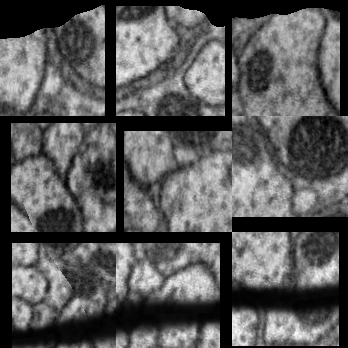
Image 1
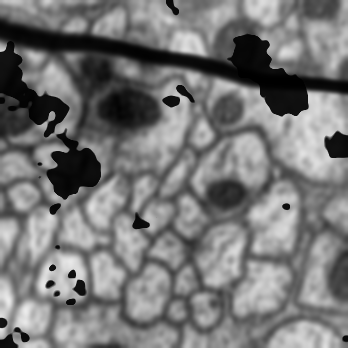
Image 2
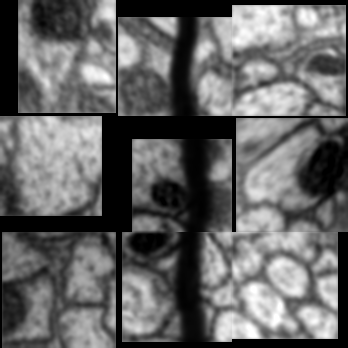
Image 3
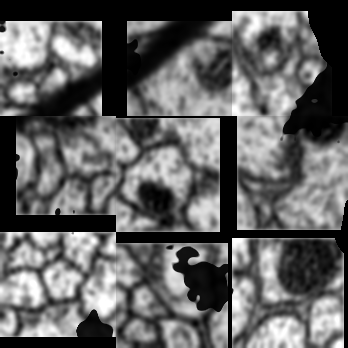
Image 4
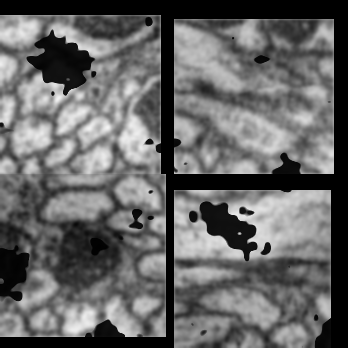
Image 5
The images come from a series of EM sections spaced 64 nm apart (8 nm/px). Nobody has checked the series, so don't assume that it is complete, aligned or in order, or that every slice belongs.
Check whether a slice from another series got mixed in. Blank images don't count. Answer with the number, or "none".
5

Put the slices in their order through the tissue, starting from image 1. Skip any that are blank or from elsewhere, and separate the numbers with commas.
1, 2, 3, 4

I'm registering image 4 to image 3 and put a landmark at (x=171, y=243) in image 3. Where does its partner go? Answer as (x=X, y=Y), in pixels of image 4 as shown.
(x=136, y=203)

